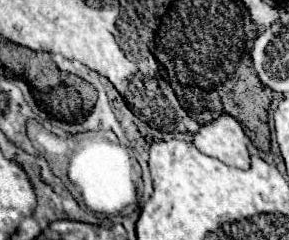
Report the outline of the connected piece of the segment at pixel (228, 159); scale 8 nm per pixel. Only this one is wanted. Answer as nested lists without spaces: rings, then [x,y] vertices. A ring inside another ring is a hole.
[[[220,115],[210,125],[202,125],[194,135],[194,145],[208,157],[216,157],[222,163],[238,169],[250,167],[248,137],[240,123],[230,115]]]

